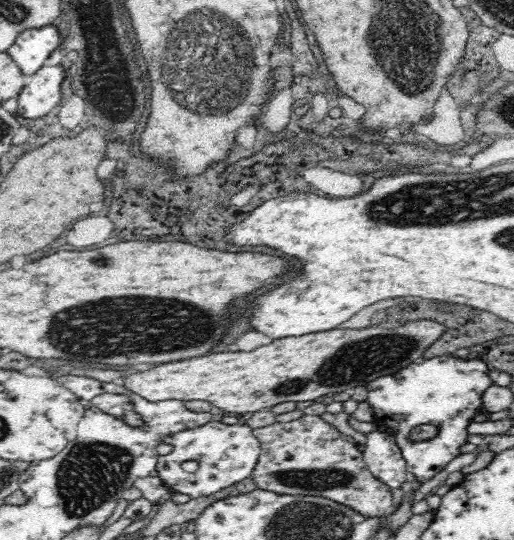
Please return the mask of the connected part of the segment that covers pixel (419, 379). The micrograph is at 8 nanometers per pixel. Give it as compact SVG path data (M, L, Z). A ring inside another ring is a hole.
M449 354L436 357L436 359L426 359L420 363L408 364L399 372L383 375L363 384L368 391L367 403L375 414L374 423L389 427L405 459L407 471L414 473L421 483L434 477L438 471L442 471L442 468L459 454L458 447L466 443L467 425L472 422L476 410L482 408L482 394L493 384L488 375L489 371L482 356L477 359L460 360ZM421 424L434 425L438 428L438 432L428 439L412 440L410 435L413 428Z

